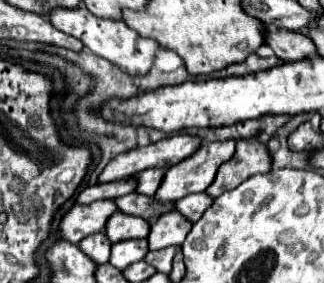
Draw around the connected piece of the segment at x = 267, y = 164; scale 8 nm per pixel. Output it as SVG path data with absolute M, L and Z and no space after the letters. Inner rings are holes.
M238 139L236 153L228 163L224 163L218 169L218 175L214 183L206 189L206 193L216 199L224 191L238 187L248 177L268 173L270 169L272 169L272 157L268 153L266 143L262 143L260 139Z

